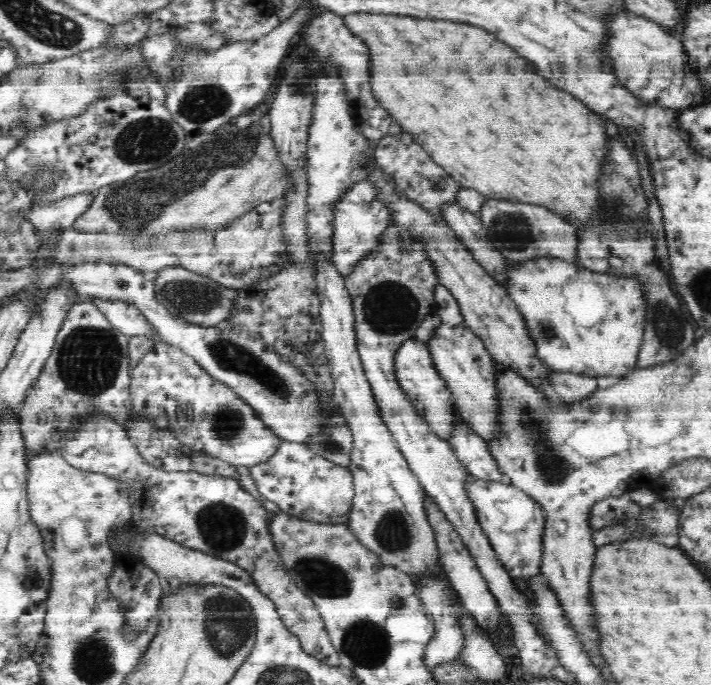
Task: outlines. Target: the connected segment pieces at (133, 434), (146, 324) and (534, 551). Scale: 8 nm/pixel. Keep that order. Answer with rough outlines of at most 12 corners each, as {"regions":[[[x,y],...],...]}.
{"regions":[[[142,419],[127,435],[161,472],[198,469],[242,479],[236,468],[184,446]],[[92,298],[112,327],[152,346],[165,343],[136,306]],[[469,484],[481,527],[513,578],[541,574],[548,519],[530,493]]]}

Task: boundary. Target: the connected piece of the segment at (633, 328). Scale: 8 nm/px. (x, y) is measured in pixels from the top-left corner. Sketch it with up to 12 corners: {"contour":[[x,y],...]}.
{"contour":[[560,260],[507,291],[554,371],[638,368],[642,294]]}

